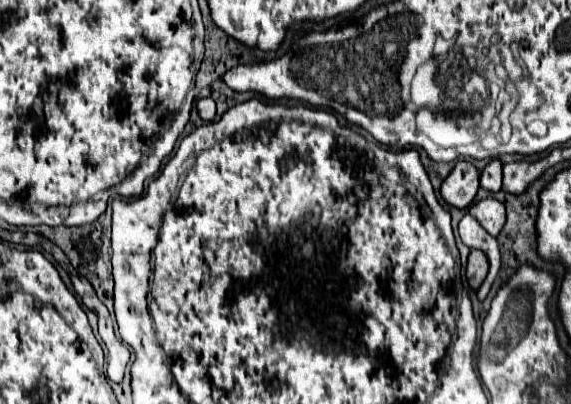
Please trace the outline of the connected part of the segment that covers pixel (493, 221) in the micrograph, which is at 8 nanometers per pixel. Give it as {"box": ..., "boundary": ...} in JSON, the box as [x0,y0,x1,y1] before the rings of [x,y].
{"box":[468,197,506,237],"boundary":[[[486,197],[486,199],[478,201],[478,203],[474,203],[468,209],[468,213],[494,237],[500,233],[500,229],[506,223],[506,209],[494,197]]]}

